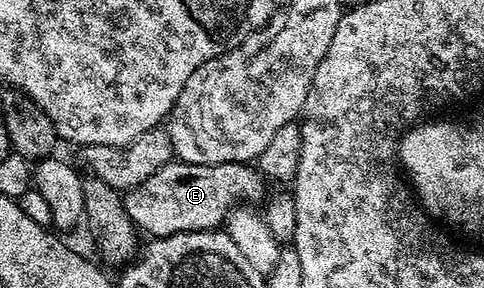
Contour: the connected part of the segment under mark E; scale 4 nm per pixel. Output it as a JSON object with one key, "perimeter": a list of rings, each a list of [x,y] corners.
{"perimeter":[[[176,159],[168,165],[159,167],[151,179],[139,183],[139,187],[128,190],[124,194],[123,204],[125,211],[142,234],[150,233],[150,238],[170,237],[180,233],[207,233],[224,226],[225,218],[232,209],[238,208],[242,203],[257,203],[266,196],[267,182],[252,164],[223,163],[222,165],[188,165],[185,161]]]}

